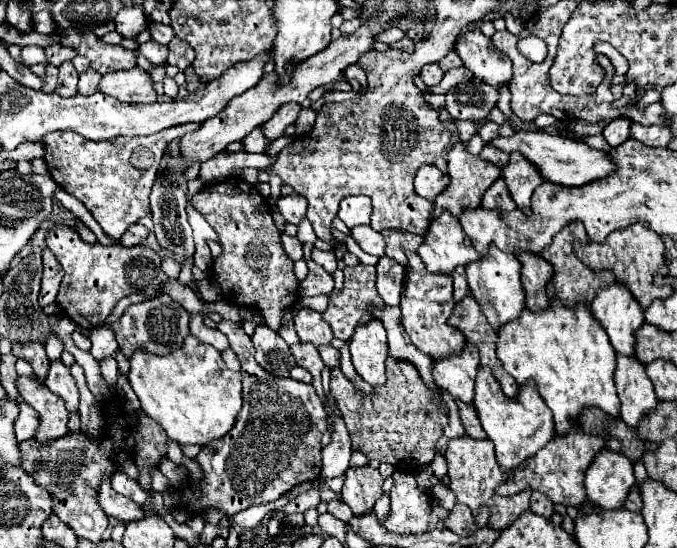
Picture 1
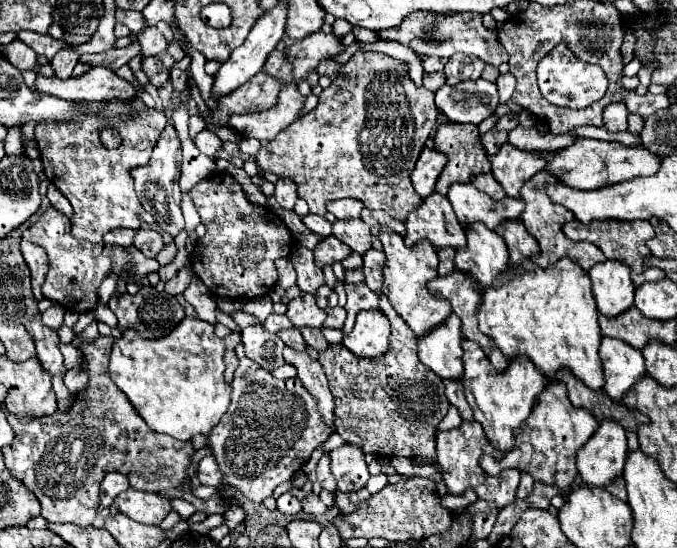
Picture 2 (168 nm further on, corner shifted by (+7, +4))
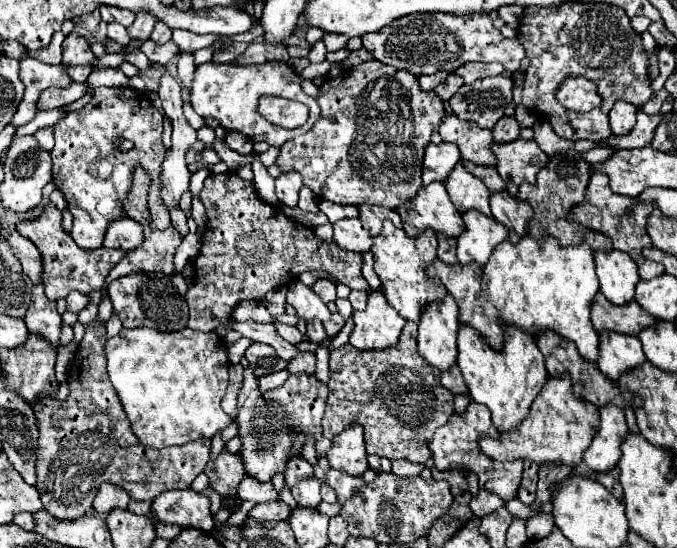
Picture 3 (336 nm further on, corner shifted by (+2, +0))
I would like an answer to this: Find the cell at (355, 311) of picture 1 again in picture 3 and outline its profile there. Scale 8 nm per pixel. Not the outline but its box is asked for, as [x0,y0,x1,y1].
[324,313,344,337]

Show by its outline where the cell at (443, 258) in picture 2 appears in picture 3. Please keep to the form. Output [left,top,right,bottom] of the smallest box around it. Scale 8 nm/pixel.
[438,235,456,265]

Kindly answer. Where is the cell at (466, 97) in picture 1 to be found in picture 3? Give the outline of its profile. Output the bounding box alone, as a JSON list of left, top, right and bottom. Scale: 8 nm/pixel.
[450,77,514,129]

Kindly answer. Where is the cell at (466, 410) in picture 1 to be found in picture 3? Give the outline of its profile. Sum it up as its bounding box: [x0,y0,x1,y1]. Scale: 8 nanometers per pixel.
[322,321,468,463]

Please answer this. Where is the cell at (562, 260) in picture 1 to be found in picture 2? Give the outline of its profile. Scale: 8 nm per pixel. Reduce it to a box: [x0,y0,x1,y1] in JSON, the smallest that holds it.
[521,171,605,271]

